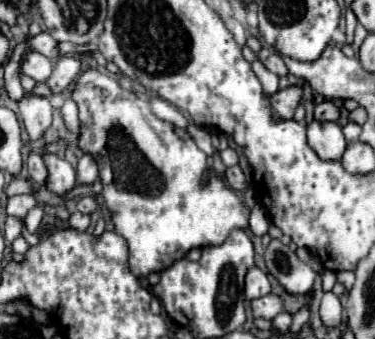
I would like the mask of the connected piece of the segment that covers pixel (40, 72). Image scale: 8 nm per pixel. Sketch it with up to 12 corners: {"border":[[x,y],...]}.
{"border":[[29,51],[21,71],[33,81],[47,81],[53,61]]}

